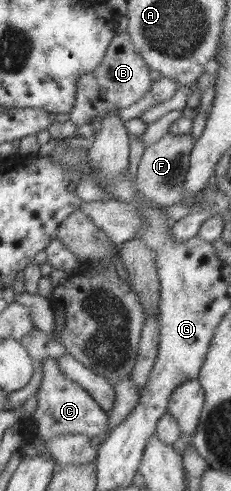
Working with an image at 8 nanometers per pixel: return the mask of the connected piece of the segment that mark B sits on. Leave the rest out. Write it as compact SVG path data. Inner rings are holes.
M123 31L111 39L101 64L95 70L77 79L74 102L68 111L68 120L74 126L81 126L90 124L93 119L102 117L112 109L123 109L135 103L149 90L151 82L148 68L141 57L135 53L126 31Z

